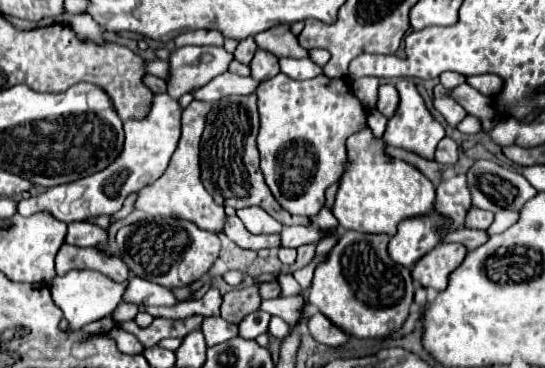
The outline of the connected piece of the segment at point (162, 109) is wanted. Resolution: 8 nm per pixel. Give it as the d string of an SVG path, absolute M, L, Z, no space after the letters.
M168 93L154 95L146 117L128 119L124 123L126 139L124 139L122 153L104 171L88 175L74 183L46 189L36 197L20 199L18 213L24 217L30 217L34 213L48 211L62 221L84 221L88 217L114 215L116 211L122 209L122 203L130 193L138 193L142 187L154 183L166 171L170 157L178 147L180 117L182 117L182 107L176 99L172 99Z

